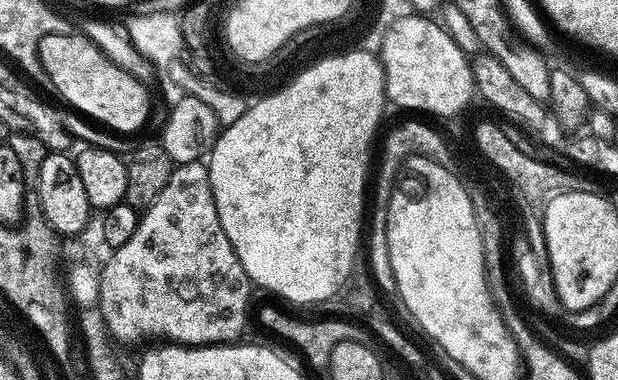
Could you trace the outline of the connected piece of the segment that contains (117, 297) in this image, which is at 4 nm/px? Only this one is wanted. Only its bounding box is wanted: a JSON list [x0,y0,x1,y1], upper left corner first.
[98,161,254,347]

